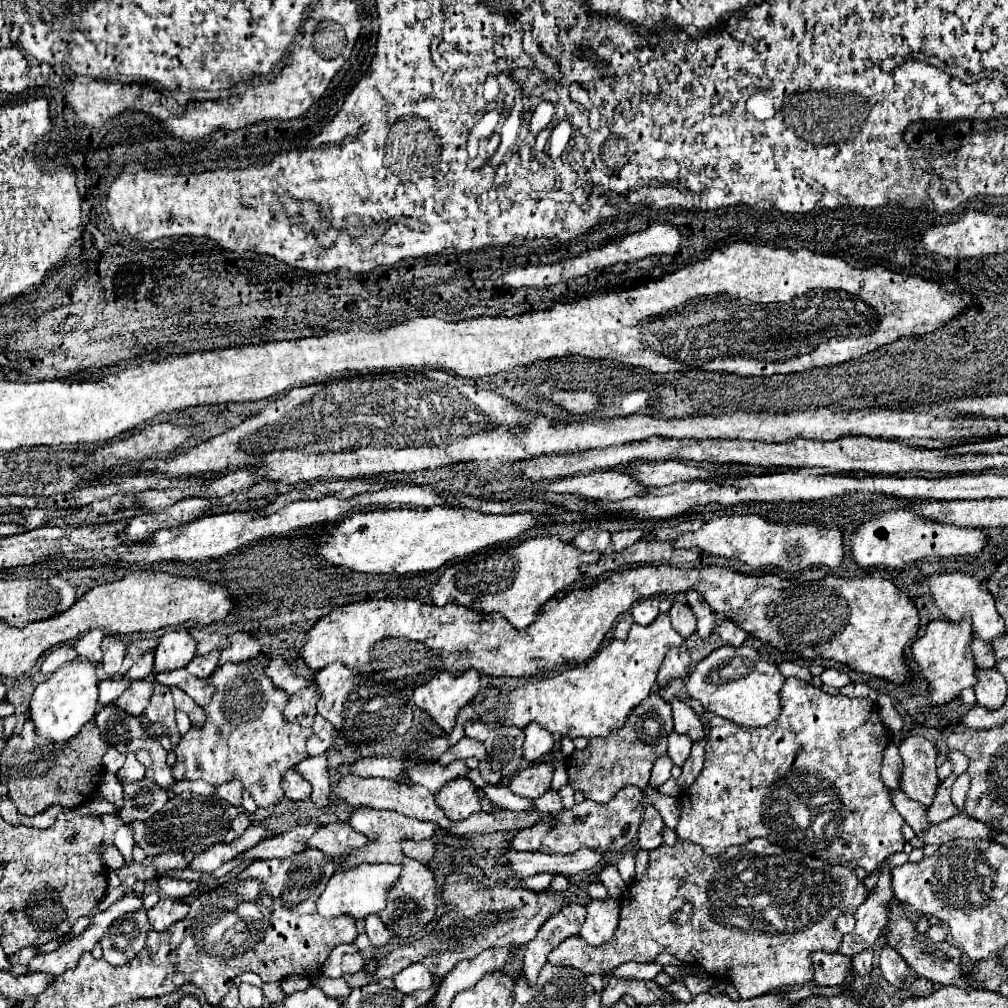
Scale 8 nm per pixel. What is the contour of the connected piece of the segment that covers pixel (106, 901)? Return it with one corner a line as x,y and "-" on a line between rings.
123,886
119,887
108,887
104,898
97,904
97,907
93,907
93,911
91,911
91,915
89,917
95,917
99,911
105,911
108,909
115,901
118,901
124,894
125,890

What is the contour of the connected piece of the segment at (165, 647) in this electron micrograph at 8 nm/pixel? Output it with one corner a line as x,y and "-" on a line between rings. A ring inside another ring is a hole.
185,629
167,631
155,649
155,671
185,667
197,653
197,641

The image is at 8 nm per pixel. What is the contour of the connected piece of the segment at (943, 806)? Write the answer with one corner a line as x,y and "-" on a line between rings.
951,773
939,787
935,793
935,799
931,803
931,807
927,809
927,819
931,823
941,823
945,819
951,819
957,813
957,807
951,801
951,785
957,779
955,773

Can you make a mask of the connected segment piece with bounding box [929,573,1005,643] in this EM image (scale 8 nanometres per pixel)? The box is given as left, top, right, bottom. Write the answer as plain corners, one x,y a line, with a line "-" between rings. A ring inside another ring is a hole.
937,573
929,577
929,589
931,589
931,597
937,603
937,607
943,611
943,615
949,621
961,621
963,615
971,615
973,617
973,635
991,643
997,635
1005,633
1005,625
1001,615
995,609
995,599
993,595
983,587
983,583
969,575
969,573

